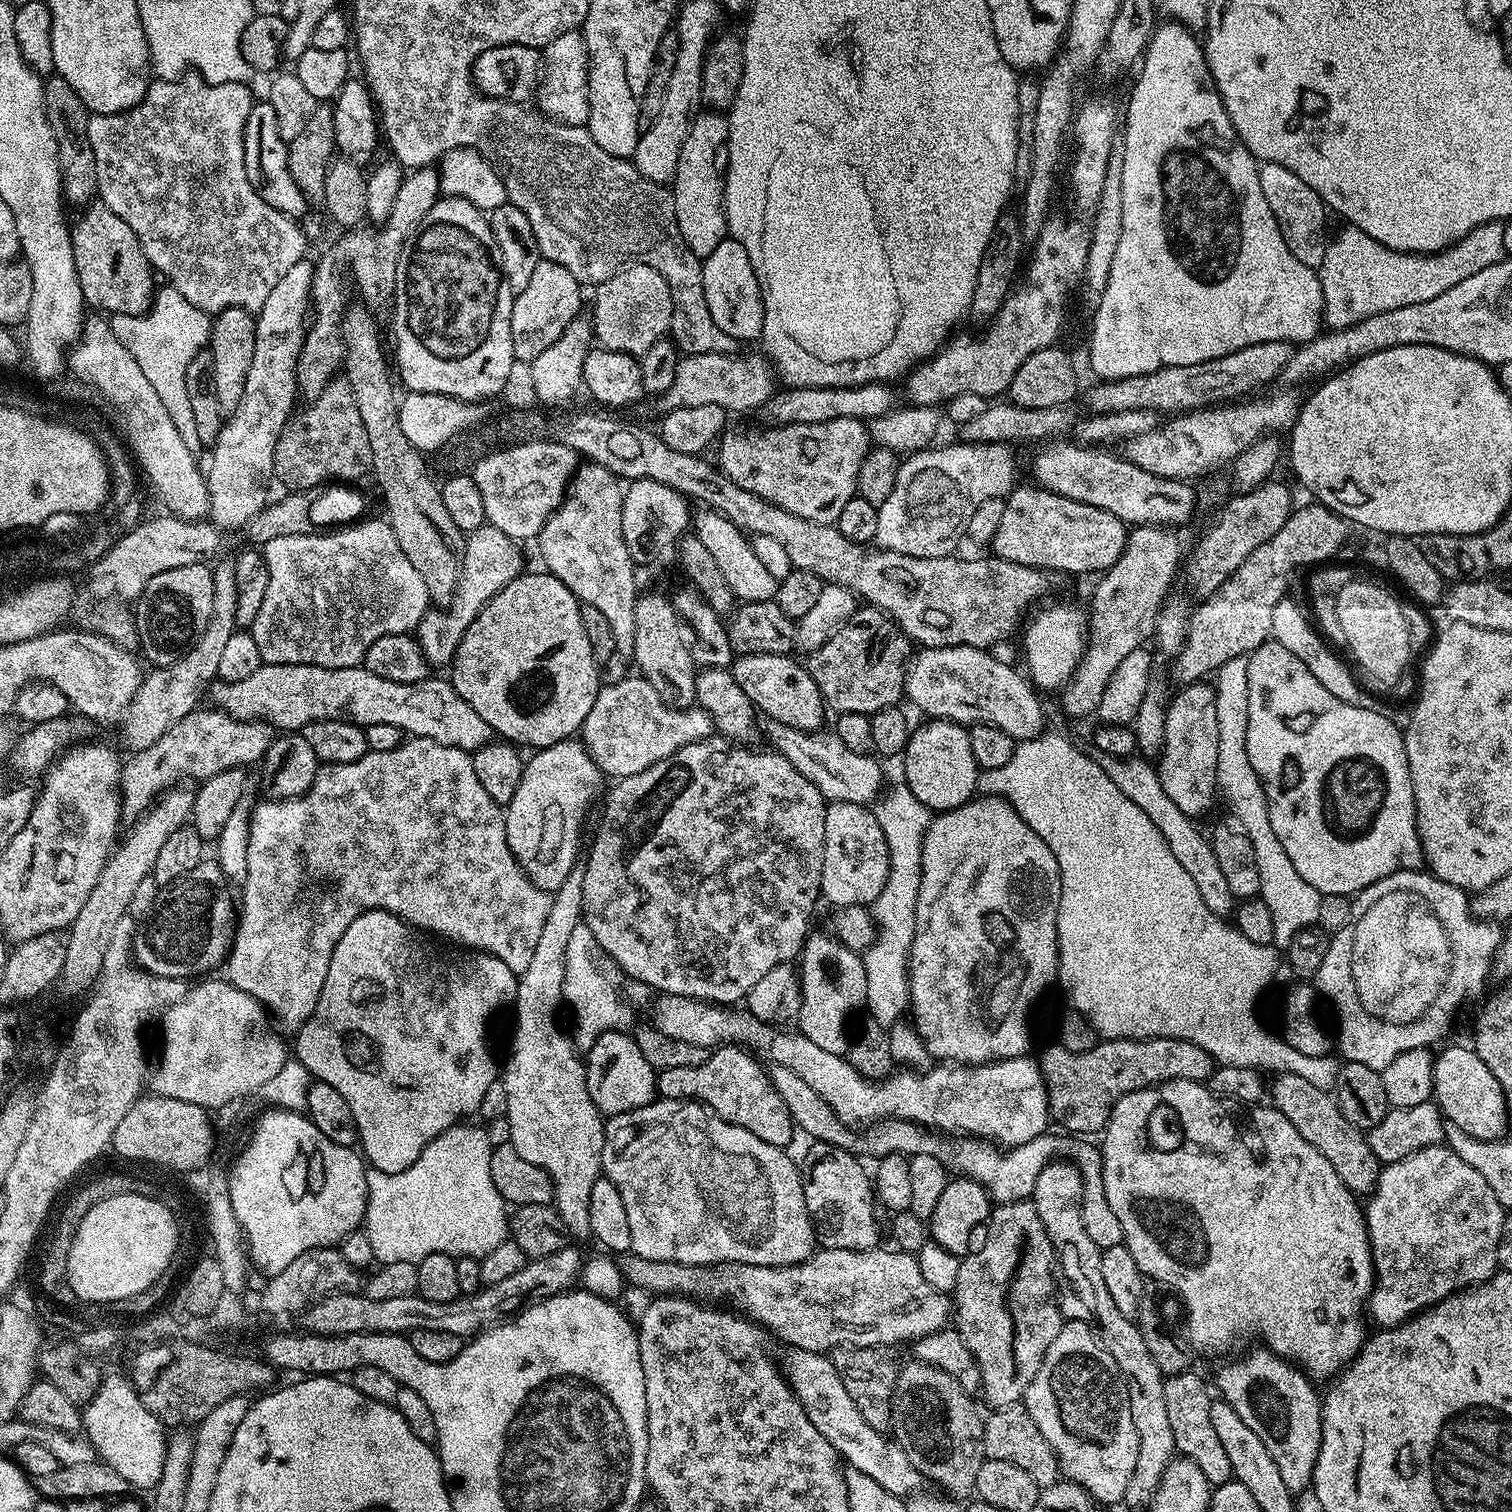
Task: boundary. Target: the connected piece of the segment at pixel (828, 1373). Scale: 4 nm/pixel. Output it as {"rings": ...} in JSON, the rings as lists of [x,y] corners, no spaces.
{"rings":[[[792,1348],[789,1353],[789,1356],[782,1360],[784,1378],[800,1405],[806,1410],[806,1418],[810,1418],[818,1434],[822,1434],[822,1438],[826,1438],[826,1442],[834,1446],[841,1461],[874,1478],[874,1482],[878,1482],[882,1490],[890,1490],[890,1494],[901,1498],[915,1497],[923,1489],[920,1487],[925,1487],[924,1475],[913,1466],[910,1458],[906,1458],[895,1439],[887,1435],[884,1437],[885,1433],[881,1429],[870,1426],[870,1422],[862,1418],[862,1410],[858,1410],[854,1398],[850,1398],[846,1386],[842,1386],[842,1378],[832,1365],[831,1355],[801,1348]]]}

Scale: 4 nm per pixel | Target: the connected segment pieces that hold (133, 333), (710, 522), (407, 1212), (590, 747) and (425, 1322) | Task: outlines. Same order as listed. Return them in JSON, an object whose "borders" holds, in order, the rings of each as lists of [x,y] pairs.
{"borders":[[[[170,286],[157,287],[152,297],[152,305],[148,311],[140,316],[117,316],[111,317],[110,323],[118,342],[130,350],[134,362],[138,362],[142,374],[150,381],[150,386],[154,386],[154,391],[162,401],[162,406],[166,406],[166,414],[170,414],[170,422],[177,427],[178,434],[182,436],[182,442],[186,442],[190,449],[196,450],[201,447],[198,438],[198,430],[194,427],[194,413],[190,407],[190,397],[186,394],[186,366],[190,366],[190,358],[194,358],[207,345],[208,333],[212,331],[212,320],[209,313],[203,312],[198,306],[190,306],[178,290]]],[[[707,506],[701,507],[701,512],[691,517],[690,524],[694,529],[694,535],[710,550],[714,557],[714,563],[718,565],[718,570],[722,570],[722,578],[726,578],[726,586],[730,586],[733,597],[737,601],[749,604],[750,602],[766,602],[776,595],[777,581],[752,549],[751,539],[730,518],[726,518],[716,509]]],[[[453,1126],[440,1132],[420,1151],[418,1158],[401,1172],[365,1171],[368,1204],[364,1210],[363,1227],[370,1238],[372,1255],[380,1264],[395,1260],[417,1261],[426,1254],[446,1254],[450,1257],[490,1254],[510,1236],[510,1212],[506,1202],[490,1178],[490,1158],[493,1146],[485,1129]]],[[[639,674],[625,675],[624,679],[613,684],[604,684],[600,692],[594,698],[594,706],[590,706],[590,714],[586,714],[584,727],[582,729],[582,743],[590,758],[605,777],[619,778],[638,774],[654,762],[662,762],[670,754],[674,754],[695,740],[706,740],[713,735],[714,725],[712,719],[706,715],[701,708],[672,708],[662,698],[658,698],[658,690],[650,686],[644,677]]],[[[565,1246],[554,1254],[546,1254],[537,1260],[528,1260],[518,1274],[510,1274],[510,1278],[502,1278],[502,1282],[482,1286],[476,1292],[461,1294],[450,1302],[430,1302],[430,1298],[422,1298],[419,1294],[402,1298],[370,1298],[355,1292],[334,1292],[331,1296],[322,1296],[303,1313],[303,1327],[319,1336],[341,1336],[342,1334],[407,1334],[414,1330],[442,1330],[442,1334],[458,1334],[462,1338],[471,1338],[519,1313],[529,1305],[542,1302],[546,1298],[554,1298],[558,1294],[575,1289],[580,1278],[585,1257],[571,1246]]]]}

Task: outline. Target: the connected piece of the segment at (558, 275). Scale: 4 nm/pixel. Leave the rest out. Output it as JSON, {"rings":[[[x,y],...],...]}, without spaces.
{"rings":[[[543,258],[537,259],[534,266],[534,274],[526,285],[526,290],[515,293],[510,314],[510,334],[514,342],[514,354],[516,360],[531,362],[542,354],[542,350],[554,346],[558,338],[570,326],[570,322],[581,313],[580,281],[566,270],[566,266],[558,266],[558,262],[550,262]]]}

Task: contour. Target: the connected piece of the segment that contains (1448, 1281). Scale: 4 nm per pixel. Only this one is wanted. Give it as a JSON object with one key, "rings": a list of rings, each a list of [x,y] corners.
{"rings":[[[1423,1148],[1398,1162],[1383,1165],[1375,1189],[1367,1200],[1362,1211],[1372,1247],[1374,1287],[1366,1301],[1366,1312],[1381,1329],[1397,1328],[1417,1312],[1496,1275],[1496,1247],[1502,1238],[1506,1210],[1498,1198],[1494,1198],[1494,1190],[1486,1186],[1486,1178],[1482,1178],[1474,1166],[1466,1166],[1466,1162],[1462,1162],[1451,1148]]]}

